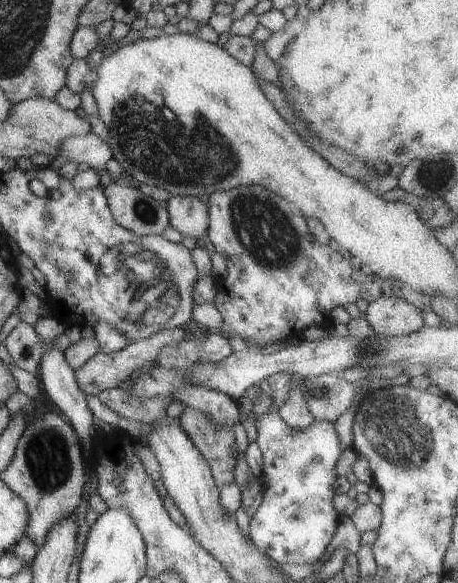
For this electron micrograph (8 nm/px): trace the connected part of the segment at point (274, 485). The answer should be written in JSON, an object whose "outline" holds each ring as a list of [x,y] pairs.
{"outline":[[[238,406],[243,422],[256,422],[259,433],[256,440],[263,457],[261,482],[265,488],[261,504],[250,520],[250,538],[255,546],[267,554],[275,562],[283,566],[303,566],[322,558],[327,546],[331,543],[340,522],[340,514],[335,510],[332,499],[335,495],[333,484],[337,480],[336,465],[343,449],[333,422],[314,420],[305,430],[297,430],[293,426],[284,424],[278,413],[266,412],[256,421],[253,414],[243,412]]]}

